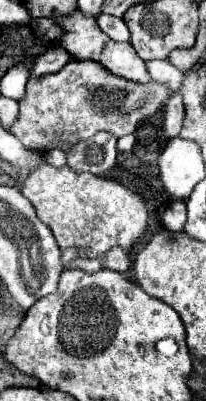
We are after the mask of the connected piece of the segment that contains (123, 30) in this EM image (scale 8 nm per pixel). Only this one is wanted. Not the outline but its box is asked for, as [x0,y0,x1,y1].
[98,16,130,42]

